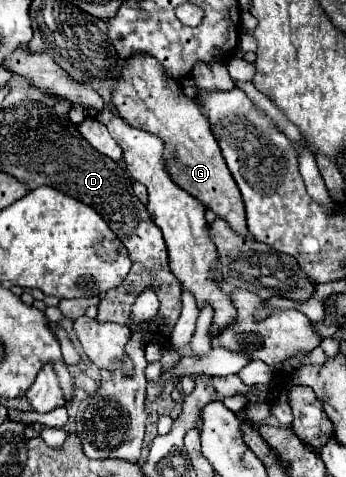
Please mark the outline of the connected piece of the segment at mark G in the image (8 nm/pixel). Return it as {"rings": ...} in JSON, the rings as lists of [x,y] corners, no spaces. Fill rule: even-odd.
{"rings":[[[144,55],[130,57],[126,61],[126,67],[122,69],[122,81],[114,89],[112,103],[126,123],[144,129],[164,141],[166,169],[184,191],[200,199],[218,217],[226,219],[236,233],[252,237],[246,229],[244,203],[240,191],[228,167],[224,165],[224,157],[220,153],[218,141],[210,131],[208,119],[202,115],[196,101],[188,99],[182,93],[182,85],[178,85],[164,73],[162,65],[156,63],[156,59]]]}

